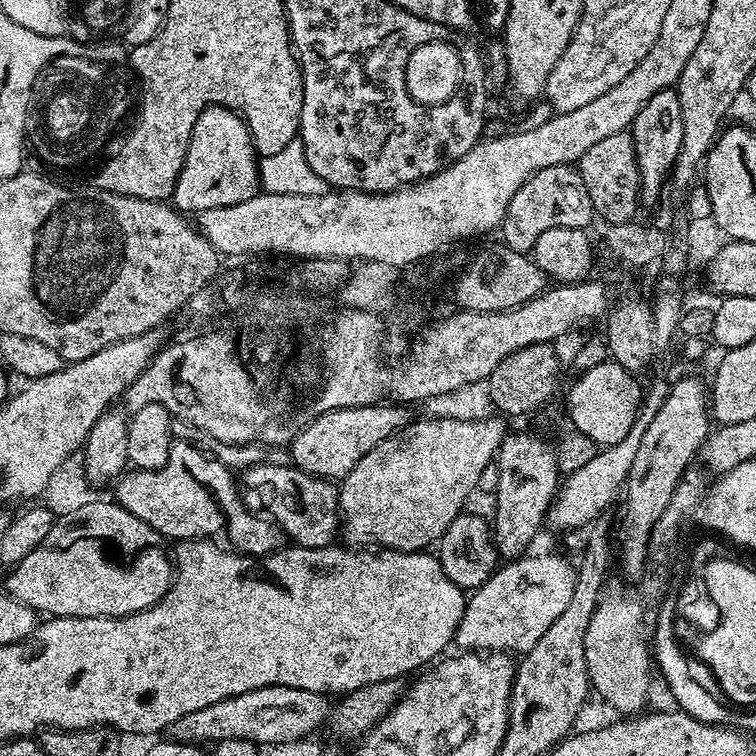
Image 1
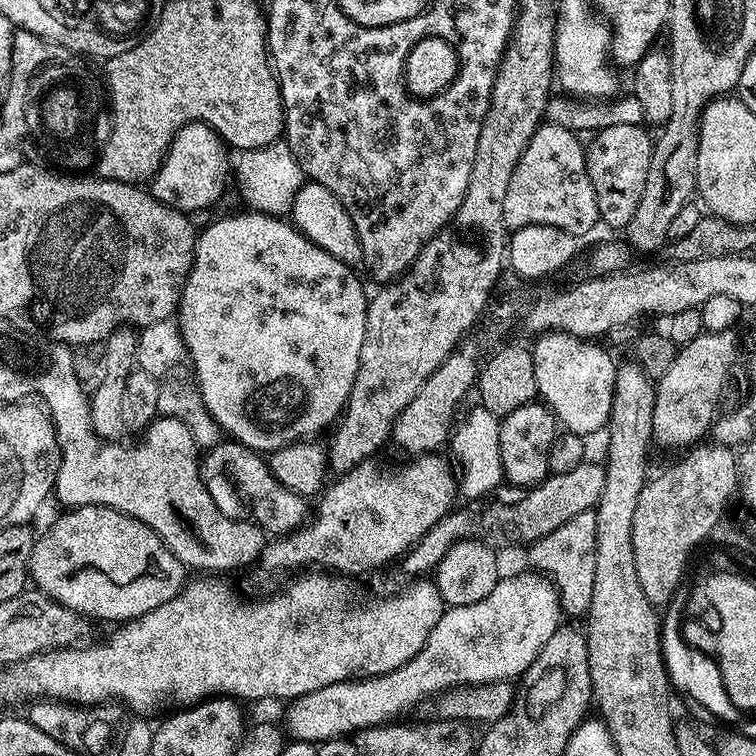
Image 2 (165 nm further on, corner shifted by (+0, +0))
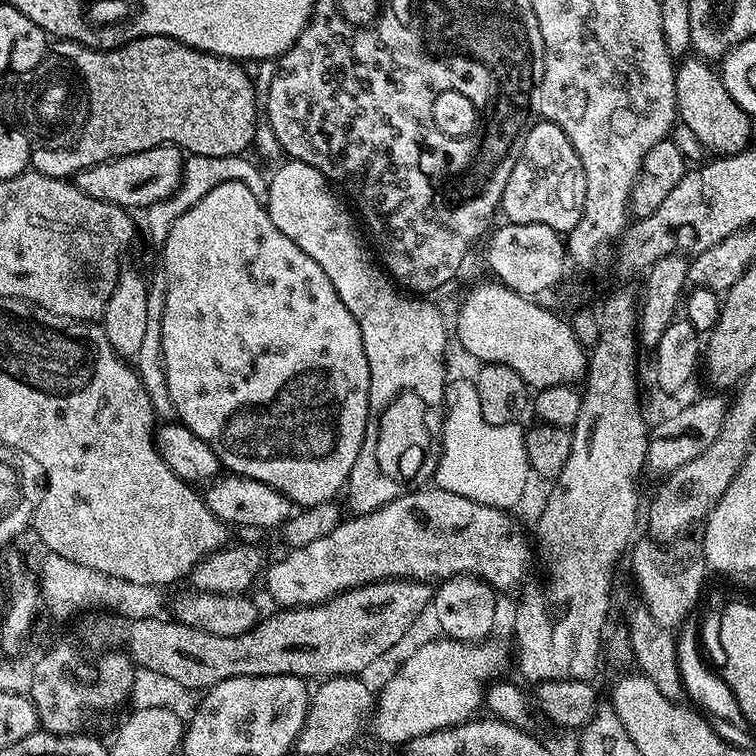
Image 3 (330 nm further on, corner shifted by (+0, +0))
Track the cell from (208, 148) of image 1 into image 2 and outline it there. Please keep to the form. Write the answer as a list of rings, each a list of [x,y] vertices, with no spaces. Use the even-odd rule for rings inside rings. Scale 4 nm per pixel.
[[[187,124],[178,130],[178,134],[168,147],[160,169],[150,181],[152,197],[167,208],[176,208],[185,214],[200,212],[208,208],[224,192],[228,184],[228,155],[220,135],[205,124]]]

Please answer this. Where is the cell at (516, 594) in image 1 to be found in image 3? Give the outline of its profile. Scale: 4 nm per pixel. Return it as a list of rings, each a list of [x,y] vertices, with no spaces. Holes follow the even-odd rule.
[[[495,639],[467,644],[461,640],[428,640],[420,644],[400,664],[400,669],[384,684],[374,700],[374,711],[370,717],[372,732],[384,744],[407,745],[408,741],[437,732],[443,728],[454,728],[477,715],[476,707],[486,700],[486,689],[508,668],[508,652]]]

